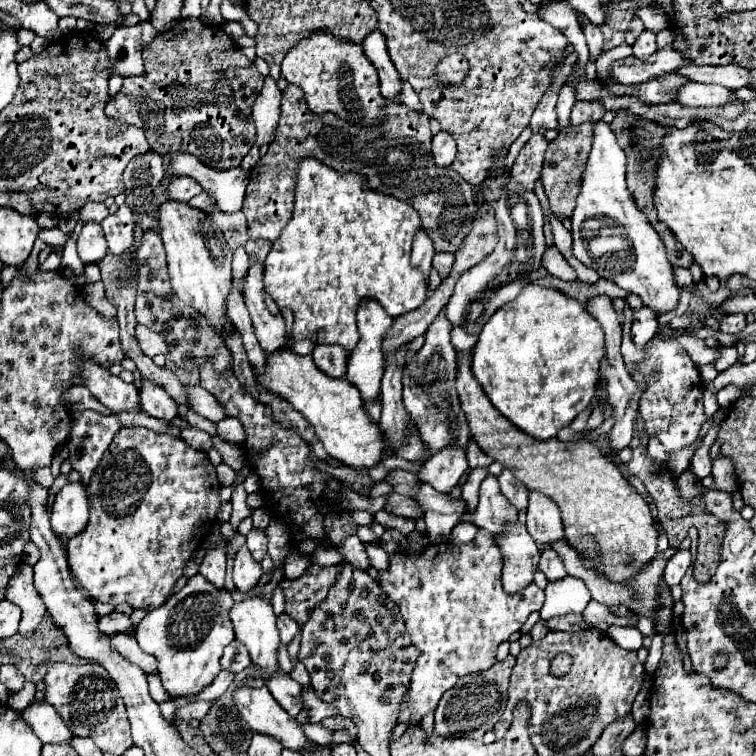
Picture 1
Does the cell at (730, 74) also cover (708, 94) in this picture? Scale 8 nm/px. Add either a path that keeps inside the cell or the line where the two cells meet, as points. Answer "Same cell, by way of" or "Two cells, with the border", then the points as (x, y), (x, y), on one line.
Two cells, with the border (688, 82), (715, 84), (727, 87), (727, 89), (734, 90)

